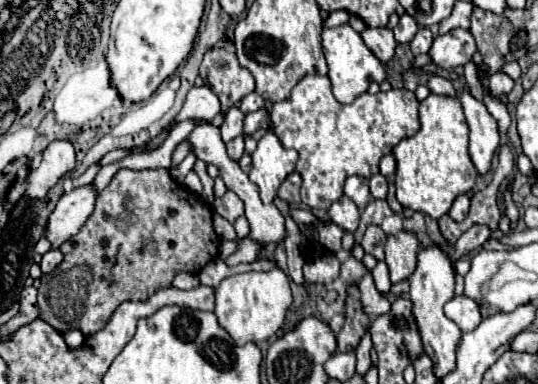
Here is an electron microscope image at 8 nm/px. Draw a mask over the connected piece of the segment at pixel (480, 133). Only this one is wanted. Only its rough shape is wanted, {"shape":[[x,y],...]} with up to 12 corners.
{"shape":[[459,93],[469,123],[469,155],[487,173],[499,127],[485,103]]}

